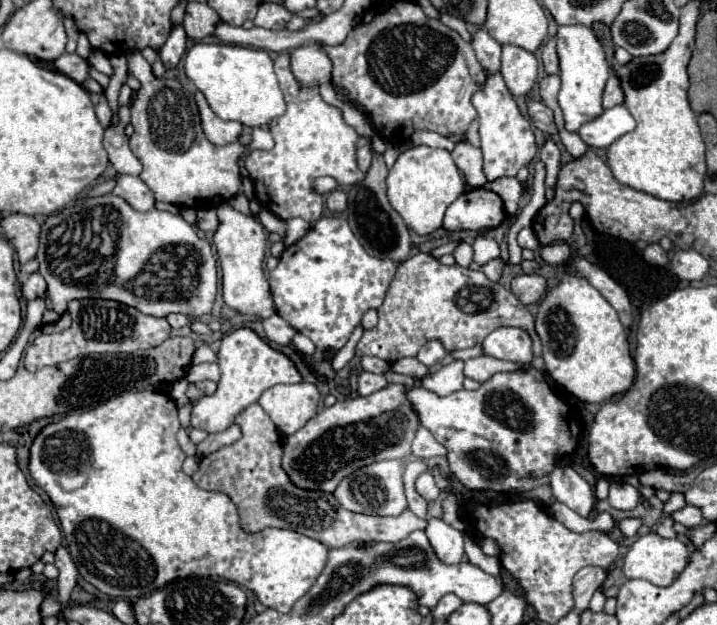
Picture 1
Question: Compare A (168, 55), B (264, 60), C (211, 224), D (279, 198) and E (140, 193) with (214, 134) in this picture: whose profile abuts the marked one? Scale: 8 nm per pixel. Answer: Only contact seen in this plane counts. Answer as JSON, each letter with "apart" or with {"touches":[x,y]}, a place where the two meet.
{"A":"apart","B":{"touches":[214,112]},"C":"apart","D":"apart","E":"apart"}

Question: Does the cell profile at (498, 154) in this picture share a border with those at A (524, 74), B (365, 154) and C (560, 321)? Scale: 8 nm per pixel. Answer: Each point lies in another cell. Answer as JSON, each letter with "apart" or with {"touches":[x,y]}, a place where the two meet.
{"A":{"touches":[506,86]},"B":"apart","C":"apart"}

